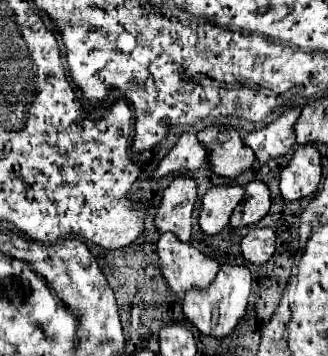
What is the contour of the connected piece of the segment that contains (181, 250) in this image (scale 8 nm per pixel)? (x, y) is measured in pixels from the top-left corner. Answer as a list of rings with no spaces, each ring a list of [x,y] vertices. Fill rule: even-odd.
[[[162,233],[160,241],[158,241],[158,255],[162,261],[162,275],[176,295],[184,295],[192,287],[208,289],[220,269],[220,263],[216,259],[204,255],[192,243],[184,243],[184,241],[176,239],[176,235],[172,235],[172,233]]]

